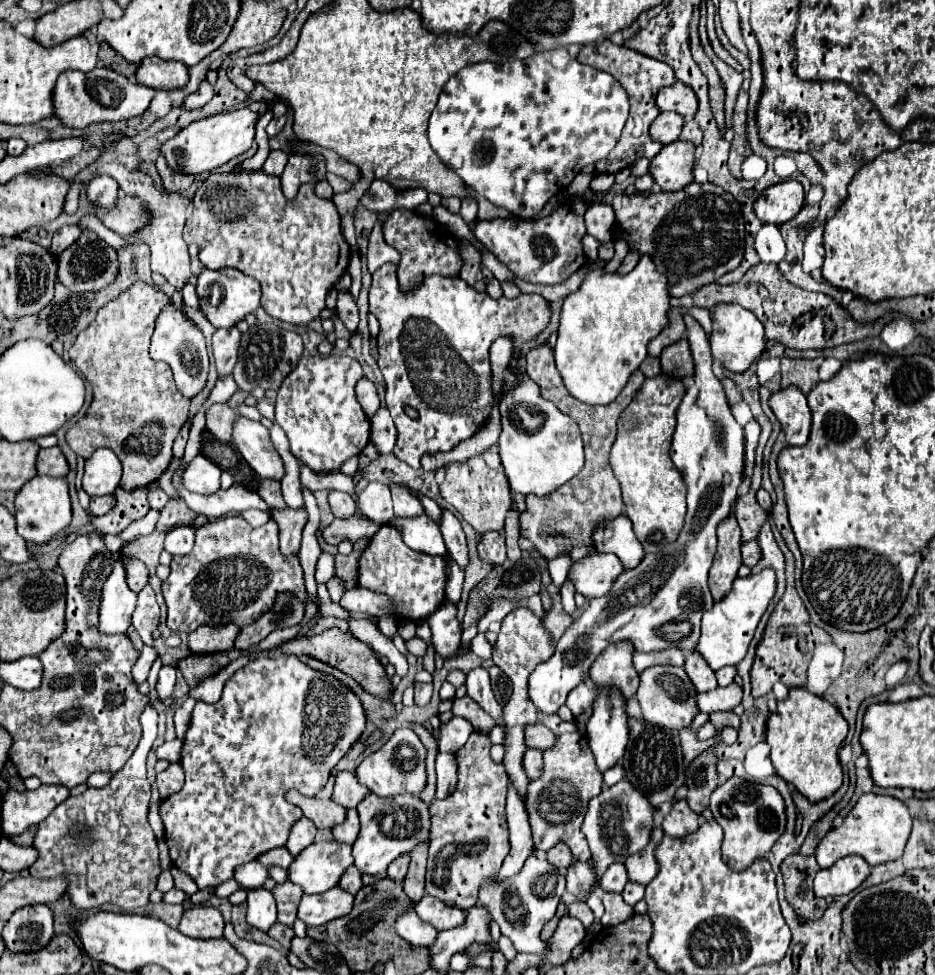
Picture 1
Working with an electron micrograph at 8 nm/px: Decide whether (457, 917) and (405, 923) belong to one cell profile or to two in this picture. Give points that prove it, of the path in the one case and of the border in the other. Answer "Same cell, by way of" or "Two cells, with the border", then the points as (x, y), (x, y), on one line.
Two cells, with the border (412, 908), (414, 909), (414, 912), (416, 912), (416, 914), (422, 920), (424, 920), (424, 922), (428, 922), (428, 924), (431, 924), (439, 933)

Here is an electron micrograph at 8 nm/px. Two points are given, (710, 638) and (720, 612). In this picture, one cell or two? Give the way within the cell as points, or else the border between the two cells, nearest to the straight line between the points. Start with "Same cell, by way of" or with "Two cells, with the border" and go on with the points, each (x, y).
Same cell, by way of (720, 628)

